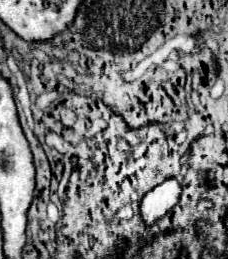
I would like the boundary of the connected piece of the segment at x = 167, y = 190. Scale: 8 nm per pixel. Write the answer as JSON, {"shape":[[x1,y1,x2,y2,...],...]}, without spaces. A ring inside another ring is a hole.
{"shape":[[169,177,163,183,155,185,141,199,141,205,139,205,141,221,147,227,157,223,161,217,165,217,177,205,179,195,181,195,181,183,177,177]]}

